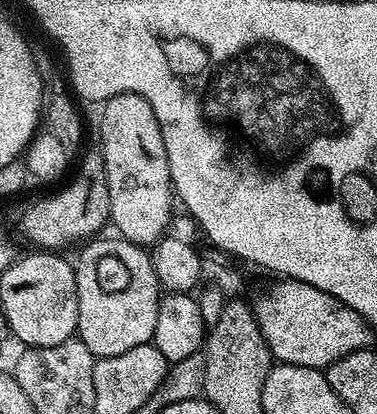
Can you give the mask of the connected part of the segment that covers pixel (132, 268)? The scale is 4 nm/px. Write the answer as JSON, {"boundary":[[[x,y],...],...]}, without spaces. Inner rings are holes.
{"boundary":[[[93,238],[87,241],[79,249],[80,257],[74,260],[76,269],[76,289],[78,290],[78,318],[76,319],[76,332],[80,341],[92,351],[92,355],[99,358],[101,356],[113,356],[114,354],[126,354],[126,350],[134,350],[134,346],[153,343],[152,335],[154,326],[158,326],[158,306],[162,299],[162,289],[158,278],[154,274],[152,257],[139,244],[132,244],[129,240],[115,238],[116,240],[102,240],[103,238]]]}

